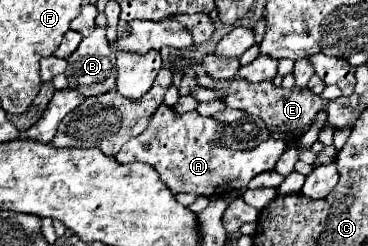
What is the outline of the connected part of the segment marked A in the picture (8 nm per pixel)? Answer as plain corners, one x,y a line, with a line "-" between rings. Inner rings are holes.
163,103
157,109
155,117
151,117
149,129
145,129
139,137
127,141
119,149
115,159
119,163
141,161
151,165
161,175
161,181
169,189
173,189
173,193
185,191
185,193
215,197
215,193
223,195
235,189
243,189
255,175
271,171
279,161
279,157
289,147
285,141
272,137
249,150
225,149
211,145
211,141
217,139
226,126
226,123
215,121
212,117
201,117
197,111
177,115
171,107

